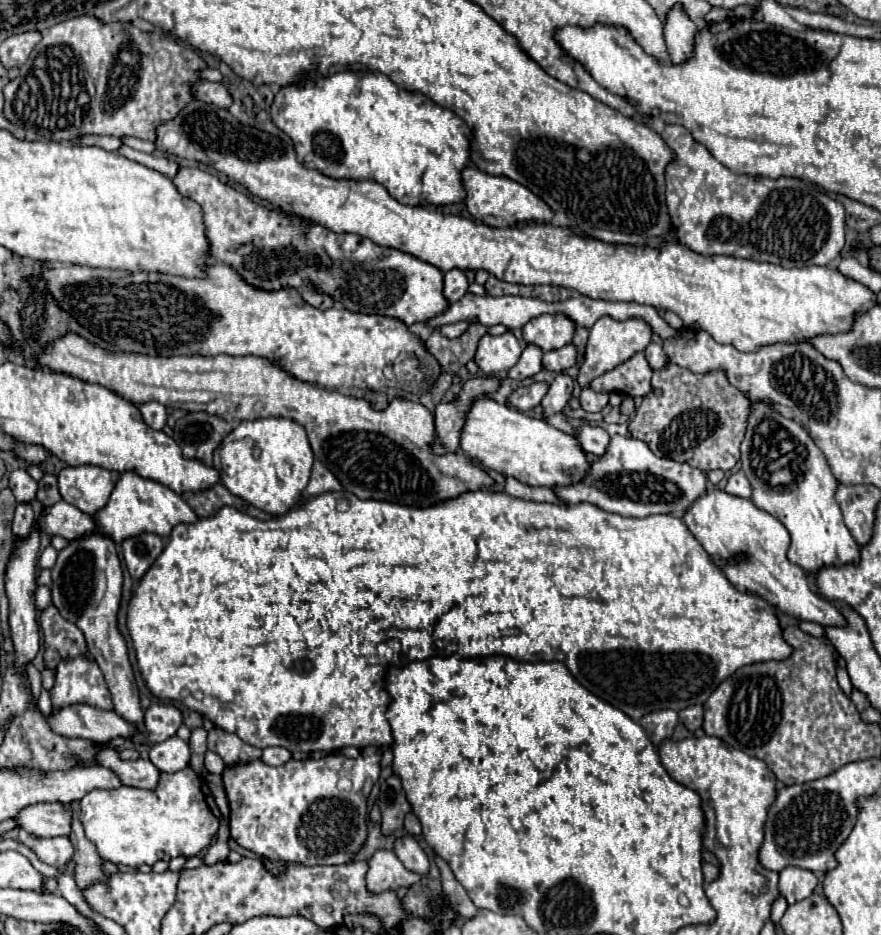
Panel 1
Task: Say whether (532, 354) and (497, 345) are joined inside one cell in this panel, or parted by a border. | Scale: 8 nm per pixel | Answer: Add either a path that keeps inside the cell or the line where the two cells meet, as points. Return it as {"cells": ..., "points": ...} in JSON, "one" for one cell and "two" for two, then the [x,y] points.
{"cells":"two","points":[[506,375],[519,361],[524,350],[523,344]]}

